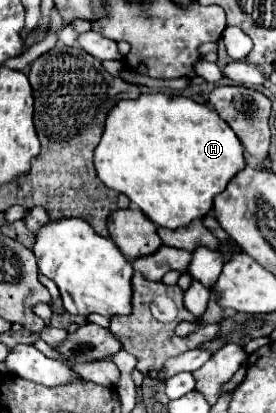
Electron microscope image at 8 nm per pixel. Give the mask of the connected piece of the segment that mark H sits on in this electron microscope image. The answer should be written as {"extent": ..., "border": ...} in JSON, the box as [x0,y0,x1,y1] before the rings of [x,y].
{"extent":[93,92,245,228],"border":[[[157,92],[141,94],[137,100],[121,100],[109,110],[101,142],[93,152],[93,164],[107,188],[123,192],[157,226],[181,228],[195,218],[203,218],[213,208],[215,194],[223,192],[227,182],[245,166],[245,156],[237,134],[225,126],[225,120],[215,110],[185,96]]]}

